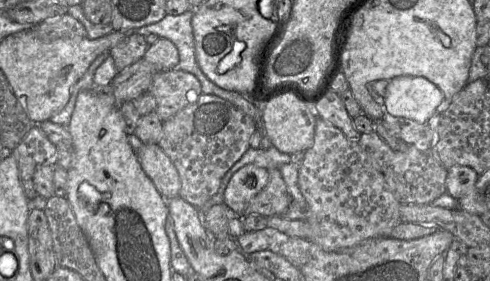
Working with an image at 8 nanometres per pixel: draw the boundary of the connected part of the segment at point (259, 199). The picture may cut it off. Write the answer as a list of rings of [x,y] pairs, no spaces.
[[[277,168],[267,169],[269,180],[265,188],[246,206],[242,216],[260,214],[264,217],[282,216],[291,204],[292,197]]]

